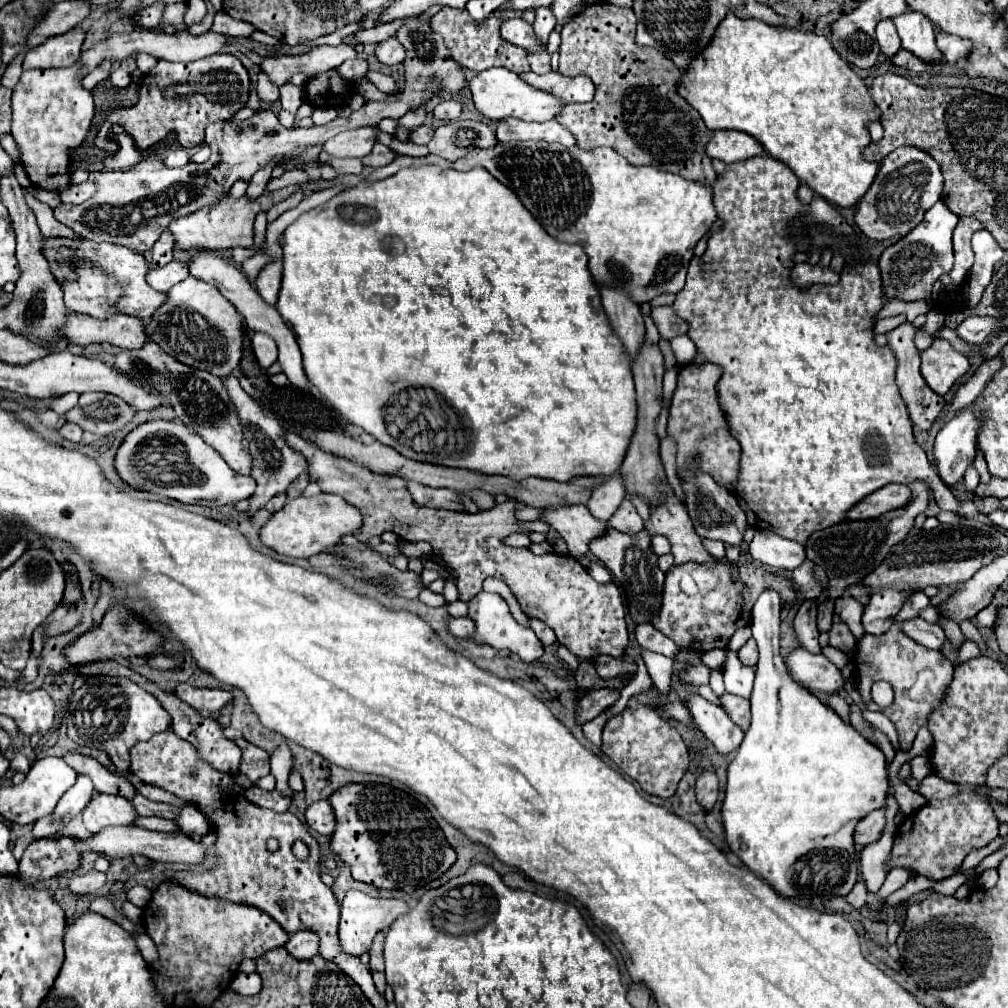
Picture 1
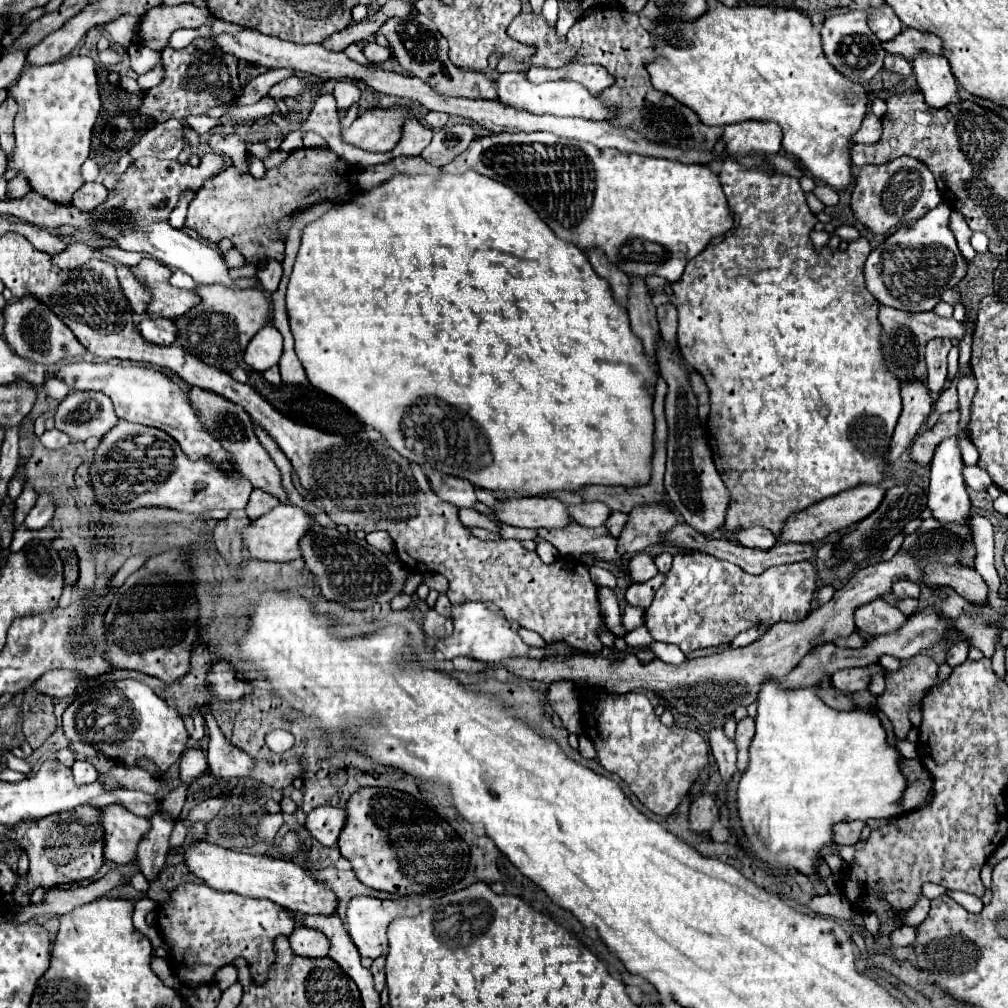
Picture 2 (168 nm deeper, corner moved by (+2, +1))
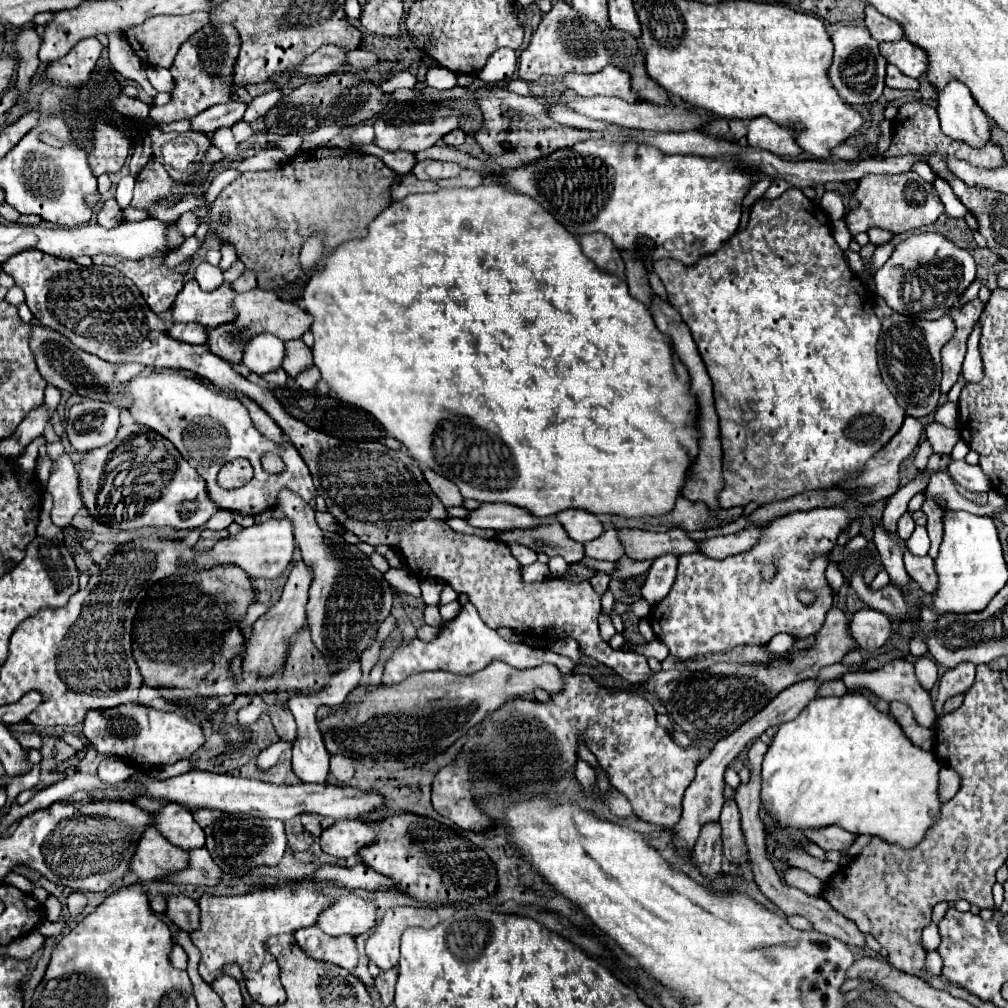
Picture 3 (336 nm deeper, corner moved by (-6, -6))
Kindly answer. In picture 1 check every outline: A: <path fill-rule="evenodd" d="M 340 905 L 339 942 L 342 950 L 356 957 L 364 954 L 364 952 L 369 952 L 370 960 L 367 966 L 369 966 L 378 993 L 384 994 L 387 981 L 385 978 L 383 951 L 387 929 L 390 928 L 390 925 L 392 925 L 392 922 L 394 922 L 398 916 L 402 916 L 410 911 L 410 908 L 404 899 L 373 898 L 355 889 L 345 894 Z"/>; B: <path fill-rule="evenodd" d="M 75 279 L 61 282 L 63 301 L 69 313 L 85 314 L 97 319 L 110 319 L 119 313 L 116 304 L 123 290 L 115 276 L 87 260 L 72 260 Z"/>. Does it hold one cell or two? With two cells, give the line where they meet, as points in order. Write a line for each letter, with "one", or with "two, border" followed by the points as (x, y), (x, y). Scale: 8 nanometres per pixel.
A: two, border (386, 931), (380, 931), (373, 938), (369, 951)
B: one

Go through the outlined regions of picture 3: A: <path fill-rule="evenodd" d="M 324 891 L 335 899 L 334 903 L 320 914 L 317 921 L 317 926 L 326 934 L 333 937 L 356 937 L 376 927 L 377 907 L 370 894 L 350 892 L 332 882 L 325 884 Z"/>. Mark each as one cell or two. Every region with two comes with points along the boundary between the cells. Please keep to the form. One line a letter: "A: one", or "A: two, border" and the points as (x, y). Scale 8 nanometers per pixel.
A: one

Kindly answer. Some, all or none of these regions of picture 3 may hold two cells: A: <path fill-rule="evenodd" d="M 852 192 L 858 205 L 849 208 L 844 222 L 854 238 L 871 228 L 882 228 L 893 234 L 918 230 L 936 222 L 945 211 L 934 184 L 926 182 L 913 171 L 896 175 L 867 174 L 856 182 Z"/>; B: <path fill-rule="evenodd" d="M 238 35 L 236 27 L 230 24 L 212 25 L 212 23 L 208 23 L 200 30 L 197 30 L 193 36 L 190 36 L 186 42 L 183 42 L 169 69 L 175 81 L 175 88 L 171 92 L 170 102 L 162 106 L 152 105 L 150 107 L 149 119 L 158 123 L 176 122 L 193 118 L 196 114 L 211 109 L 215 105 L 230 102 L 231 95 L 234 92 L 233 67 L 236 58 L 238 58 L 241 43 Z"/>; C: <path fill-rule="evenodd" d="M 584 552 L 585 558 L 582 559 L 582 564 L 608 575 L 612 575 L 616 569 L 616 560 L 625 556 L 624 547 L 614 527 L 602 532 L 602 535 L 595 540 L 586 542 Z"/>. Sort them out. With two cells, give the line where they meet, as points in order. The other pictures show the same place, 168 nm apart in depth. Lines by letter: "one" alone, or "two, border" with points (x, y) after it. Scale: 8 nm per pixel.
A: one
B: one
C: two, border (585, 558), (600, 560), (615, 562)

